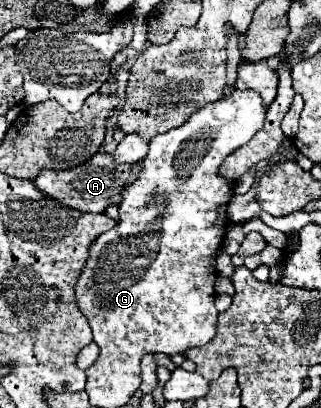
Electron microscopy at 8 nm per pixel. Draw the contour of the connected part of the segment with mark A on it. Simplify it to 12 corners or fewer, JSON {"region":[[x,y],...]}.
{"region":[[97,153],[83,167],[41,171],[37,189],[65,207],[101,213],[121,203],[139,163]]}

